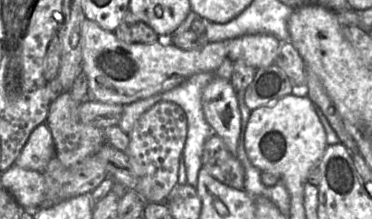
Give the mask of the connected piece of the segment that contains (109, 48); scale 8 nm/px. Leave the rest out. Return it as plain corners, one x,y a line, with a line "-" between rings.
86,18
82,24
82,69
88,79
87,100
128,105
169,91
195,74
215,72
225,60
243,60
256,69
267,67
275,63
281,43
266,33
208,43
199,50
183,50
160,39
151,44
126,43

